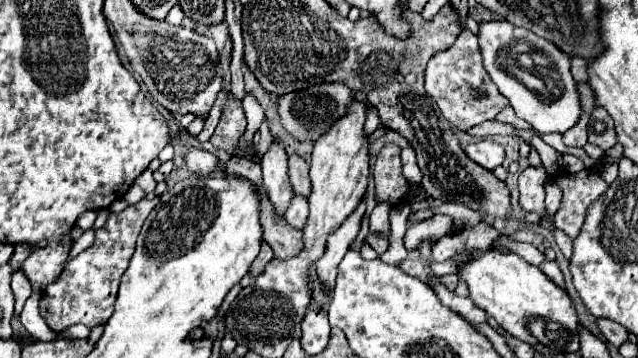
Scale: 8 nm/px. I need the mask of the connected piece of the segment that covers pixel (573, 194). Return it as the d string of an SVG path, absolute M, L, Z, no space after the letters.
M584 169L576 173L574 179L570 179L568 175L560 175L556 177L556 181L560 183L564 197L562 207L554 215L554 225L574 239L582 229L588 205L598 195L602 195L602 191L606 191L608 183L602 181L598 169Z

